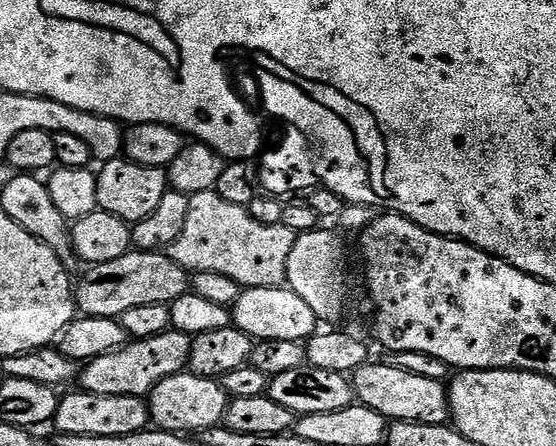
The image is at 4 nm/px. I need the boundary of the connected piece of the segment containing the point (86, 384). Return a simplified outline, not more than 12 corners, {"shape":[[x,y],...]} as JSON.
{"shape":[[172,328],[86,362],[78,388],[146,398],[190,366]]}

